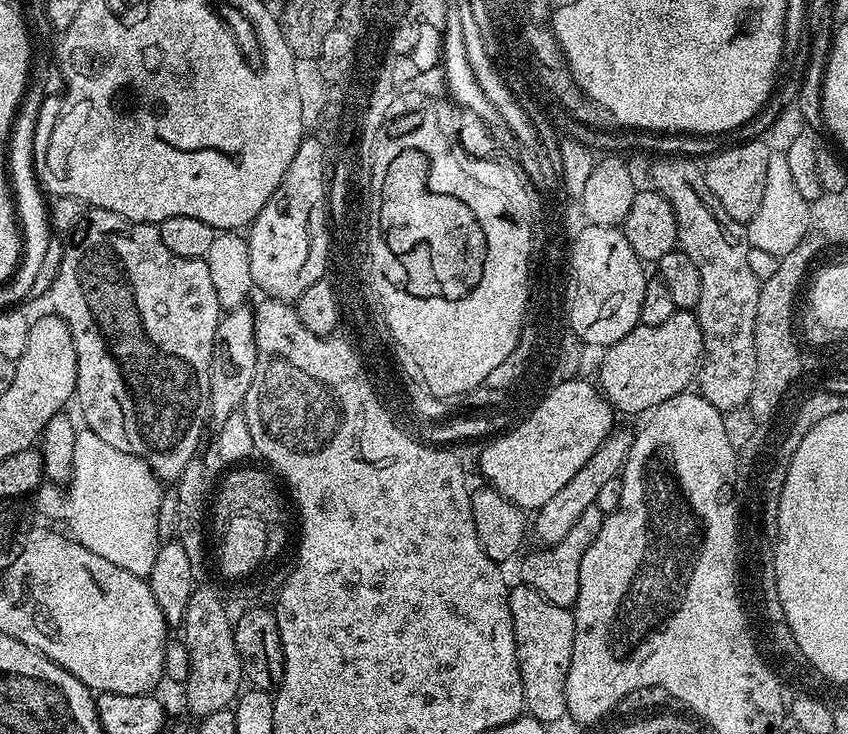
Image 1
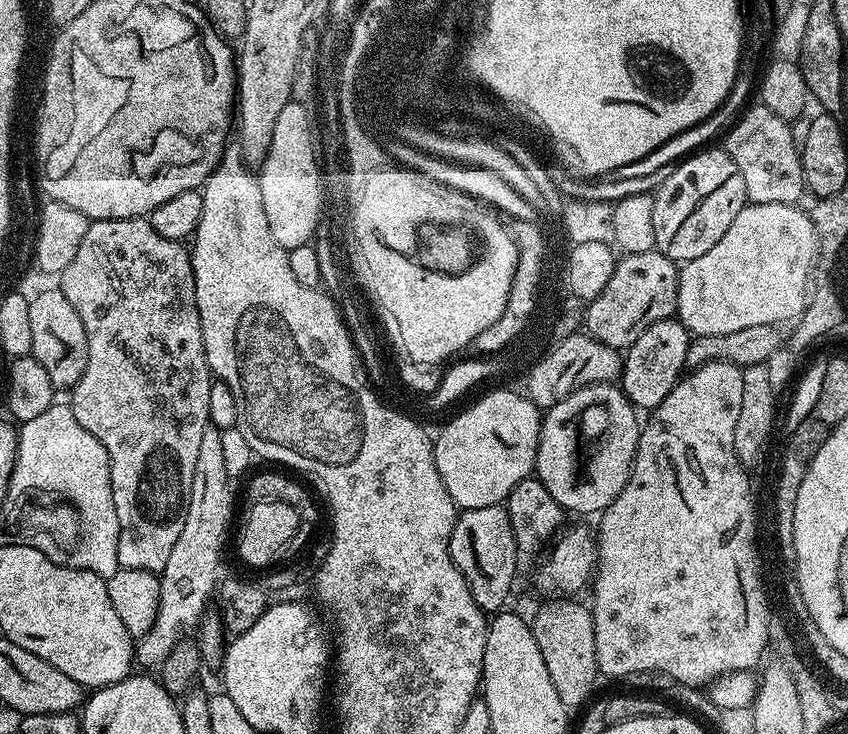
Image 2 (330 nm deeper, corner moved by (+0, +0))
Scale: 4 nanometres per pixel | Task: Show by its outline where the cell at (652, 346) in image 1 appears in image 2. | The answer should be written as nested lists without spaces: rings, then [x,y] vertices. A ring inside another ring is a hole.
[[[575,334],[551,345],[532,367],[527,369],[526,395],[536,403],[537,408],[547,410],[553,408],[558,402],[562,402],[562,398],[574,394],[574,390],[591,384],[613,383],[621,371],[622,356],[617,349],[598,342],[593,336]]]

